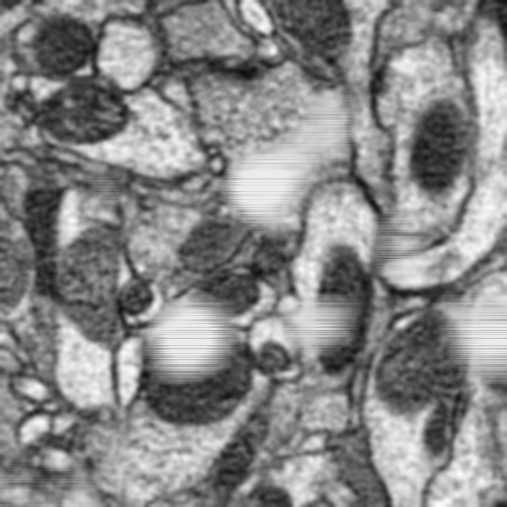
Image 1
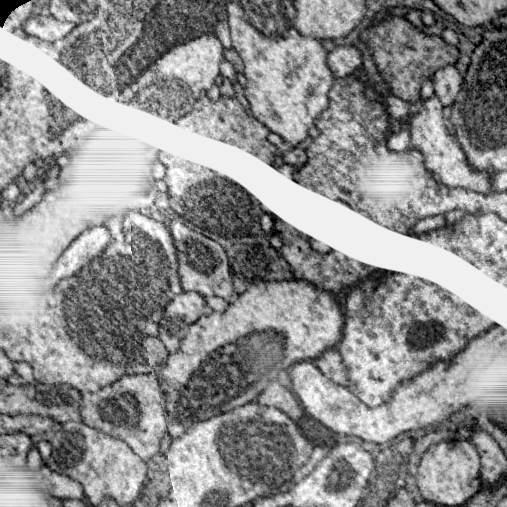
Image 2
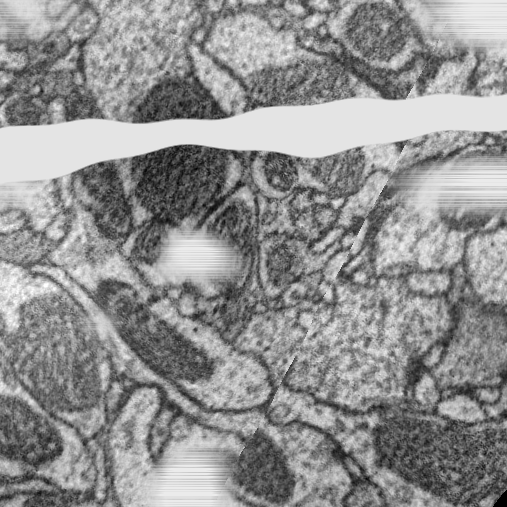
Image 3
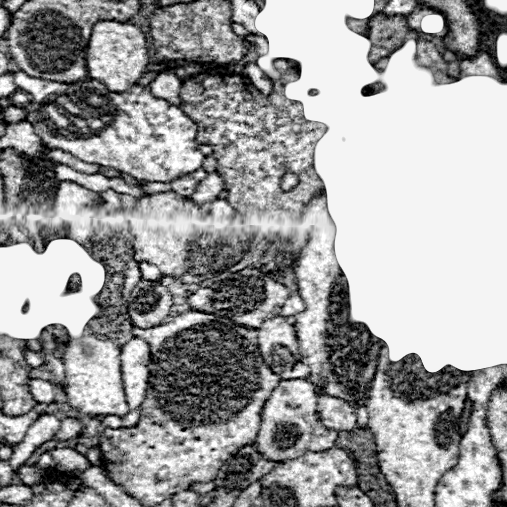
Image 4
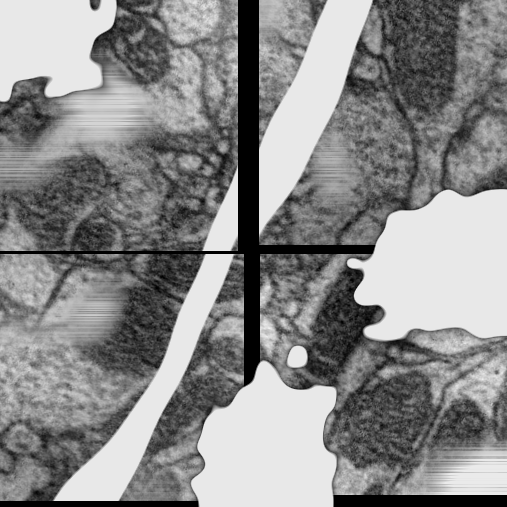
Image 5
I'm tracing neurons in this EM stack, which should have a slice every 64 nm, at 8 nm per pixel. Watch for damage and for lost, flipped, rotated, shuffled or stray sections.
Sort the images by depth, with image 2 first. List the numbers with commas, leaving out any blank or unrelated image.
2, 4, 1, 3, 5

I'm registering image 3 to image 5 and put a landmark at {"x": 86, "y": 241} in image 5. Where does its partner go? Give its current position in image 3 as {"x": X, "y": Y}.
{"x": 276, "y": 161}

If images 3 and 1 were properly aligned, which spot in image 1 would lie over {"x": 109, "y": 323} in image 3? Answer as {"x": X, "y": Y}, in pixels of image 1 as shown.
{"x": 361, "y": 346}

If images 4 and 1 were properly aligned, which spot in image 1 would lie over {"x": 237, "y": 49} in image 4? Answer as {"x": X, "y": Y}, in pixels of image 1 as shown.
{"x": 245, "y": 50}

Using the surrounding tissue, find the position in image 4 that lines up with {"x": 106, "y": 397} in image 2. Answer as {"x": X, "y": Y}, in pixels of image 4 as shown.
{"x": 263, "y": 436}

